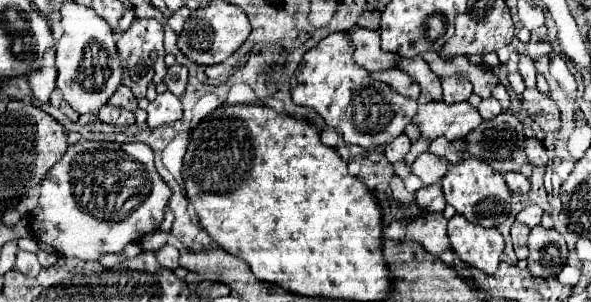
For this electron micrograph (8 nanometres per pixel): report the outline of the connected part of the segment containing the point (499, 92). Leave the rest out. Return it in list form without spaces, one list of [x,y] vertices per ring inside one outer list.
[[[498,84],[492,92],[492,96],[502,104],[502,112],[508,112],[510,110],[510,94],[506,92],[506,88],[502,84]]]

